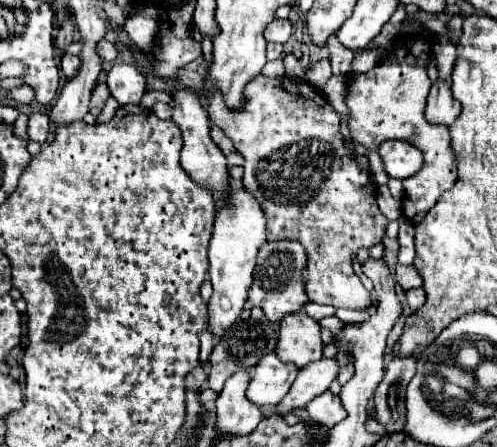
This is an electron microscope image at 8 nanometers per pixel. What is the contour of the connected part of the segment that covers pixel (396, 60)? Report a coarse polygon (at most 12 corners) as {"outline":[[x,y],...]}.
{"outline":[[421,35],[347,75],[349,131],[365,151],[423,151],[402,180],[415,225],[457,179],[445,125],[425,121],[431,41]]}

